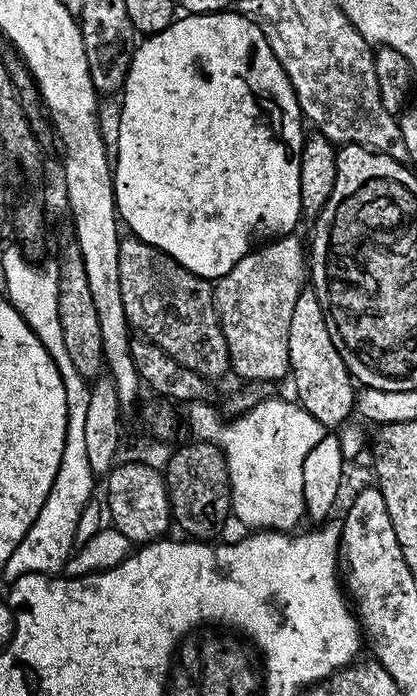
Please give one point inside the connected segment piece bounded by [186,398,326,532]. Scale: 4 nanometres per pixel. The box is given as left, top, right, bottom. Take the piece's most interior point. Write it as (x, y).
(264, 448)

